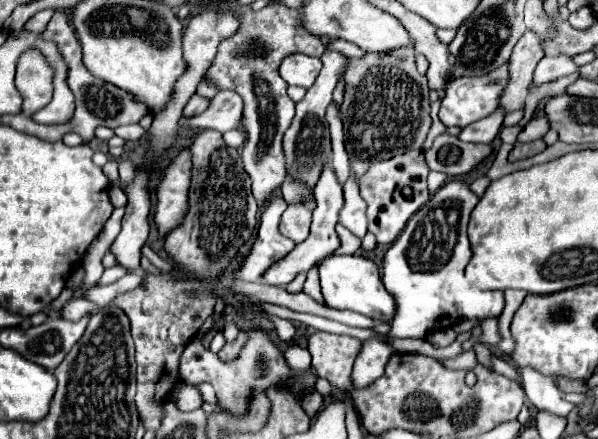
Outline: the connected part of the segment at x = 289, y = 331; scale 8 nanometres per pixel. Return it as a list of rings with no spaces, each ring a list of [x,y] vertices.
[[[266,313],[262,314],[262,316],[275,324],[275,331],[280,340],[291,342],[295,339],[296,328],[290,321]]]

